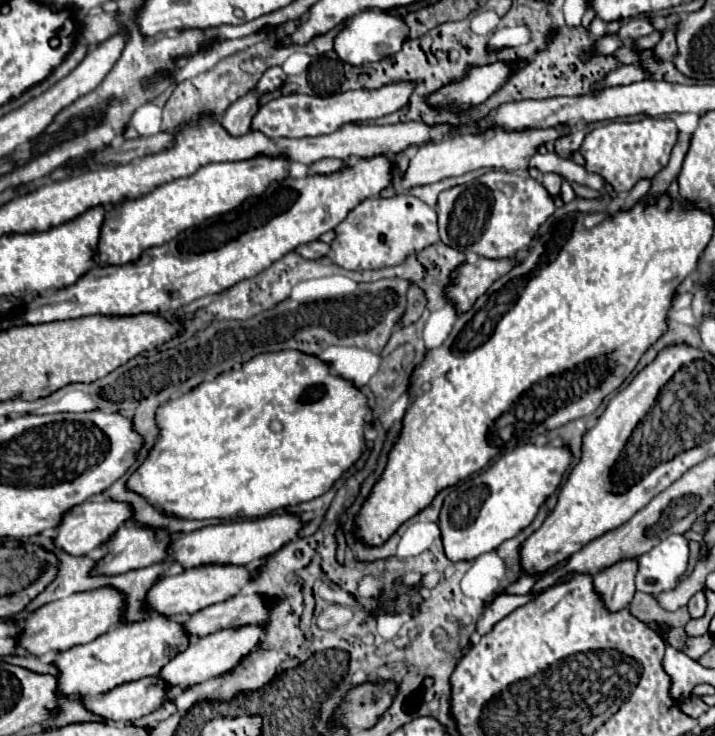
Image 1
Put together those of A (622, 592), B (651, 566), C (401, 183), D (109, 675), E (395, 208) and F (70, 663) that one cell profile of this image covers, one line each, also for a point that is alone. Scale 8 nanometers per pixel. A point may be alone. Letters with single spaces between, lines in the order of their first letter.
A
B
C
D F
E

